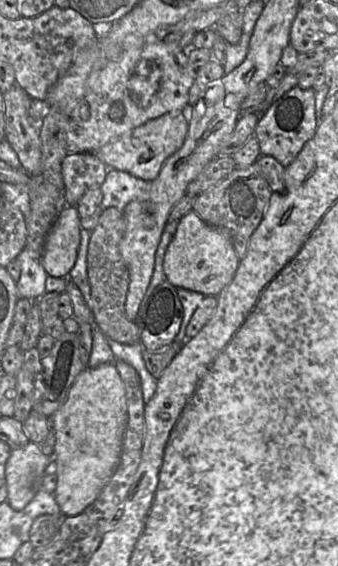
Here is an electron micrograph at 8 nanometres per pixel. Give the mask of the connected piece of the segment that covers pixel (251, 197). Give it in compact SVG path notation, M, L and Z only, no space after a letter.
M255 162L250 166L236 167L225 179L197 196L192 211L207 224L225 229L230 234L240 263L247 252L251 236L263 219L271 194L272 191Z

